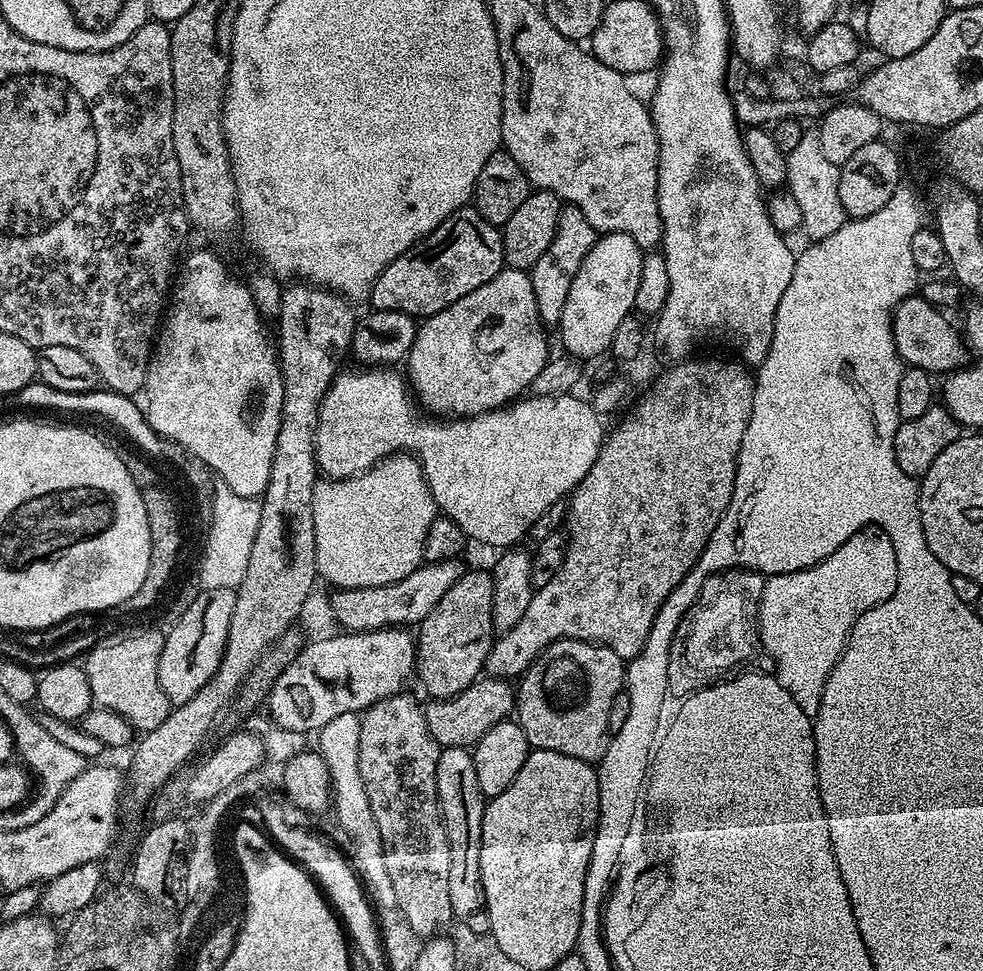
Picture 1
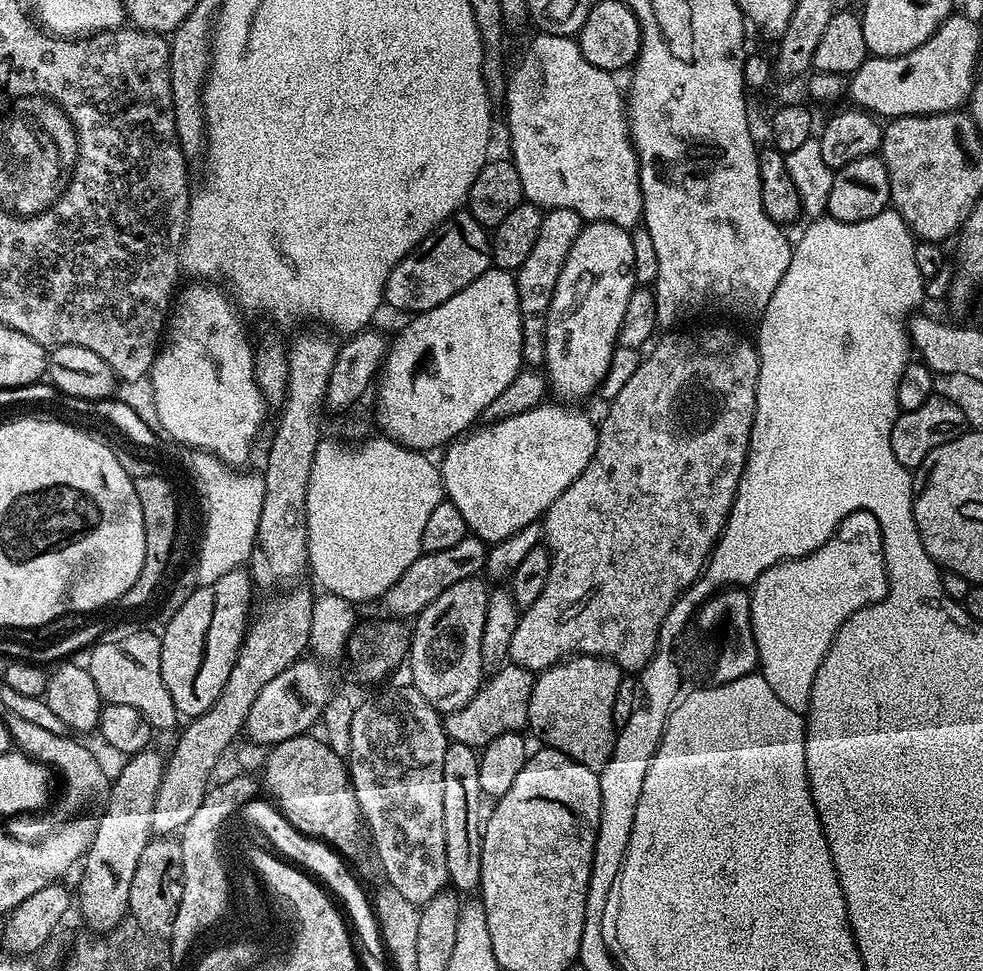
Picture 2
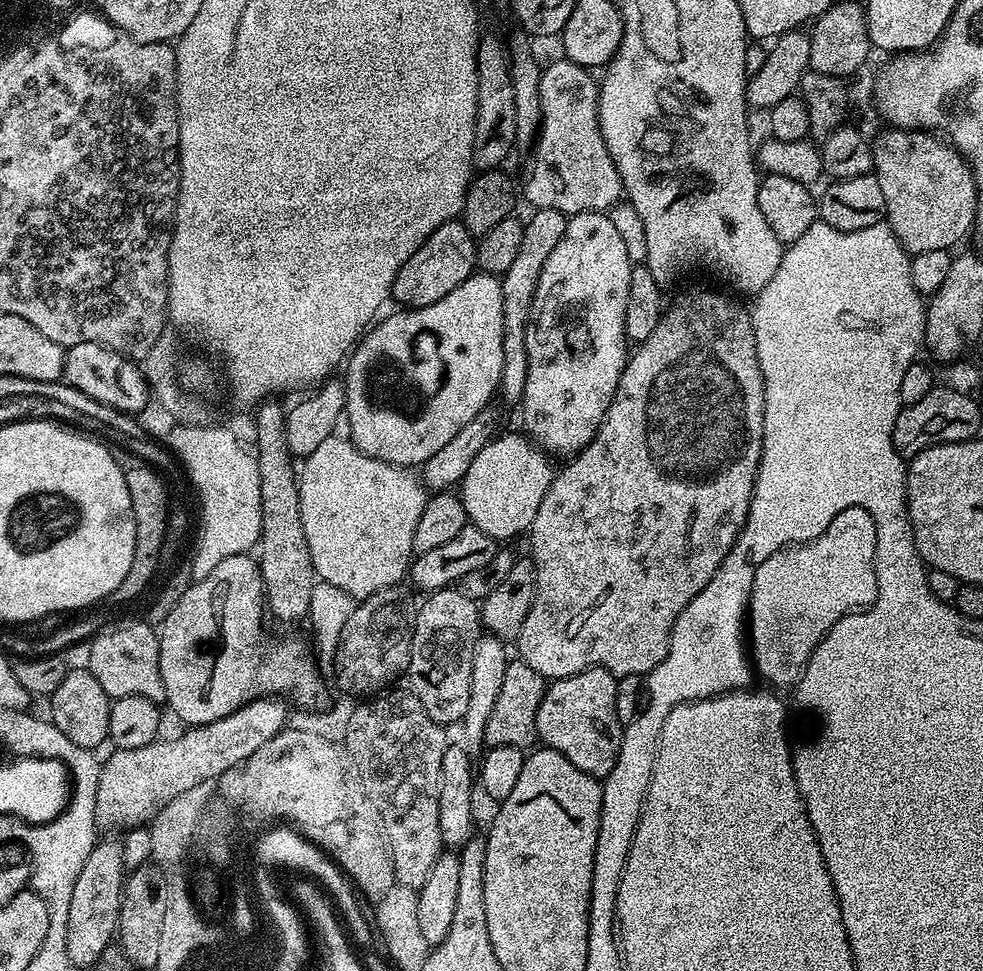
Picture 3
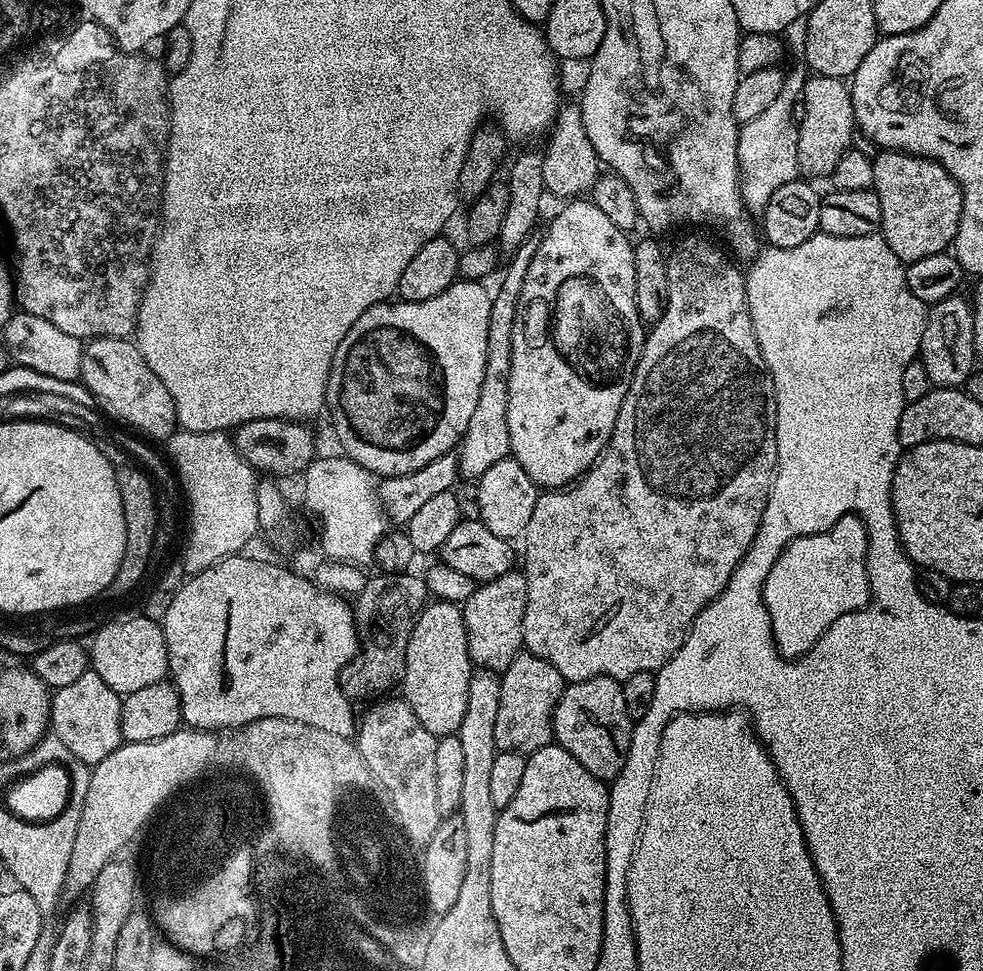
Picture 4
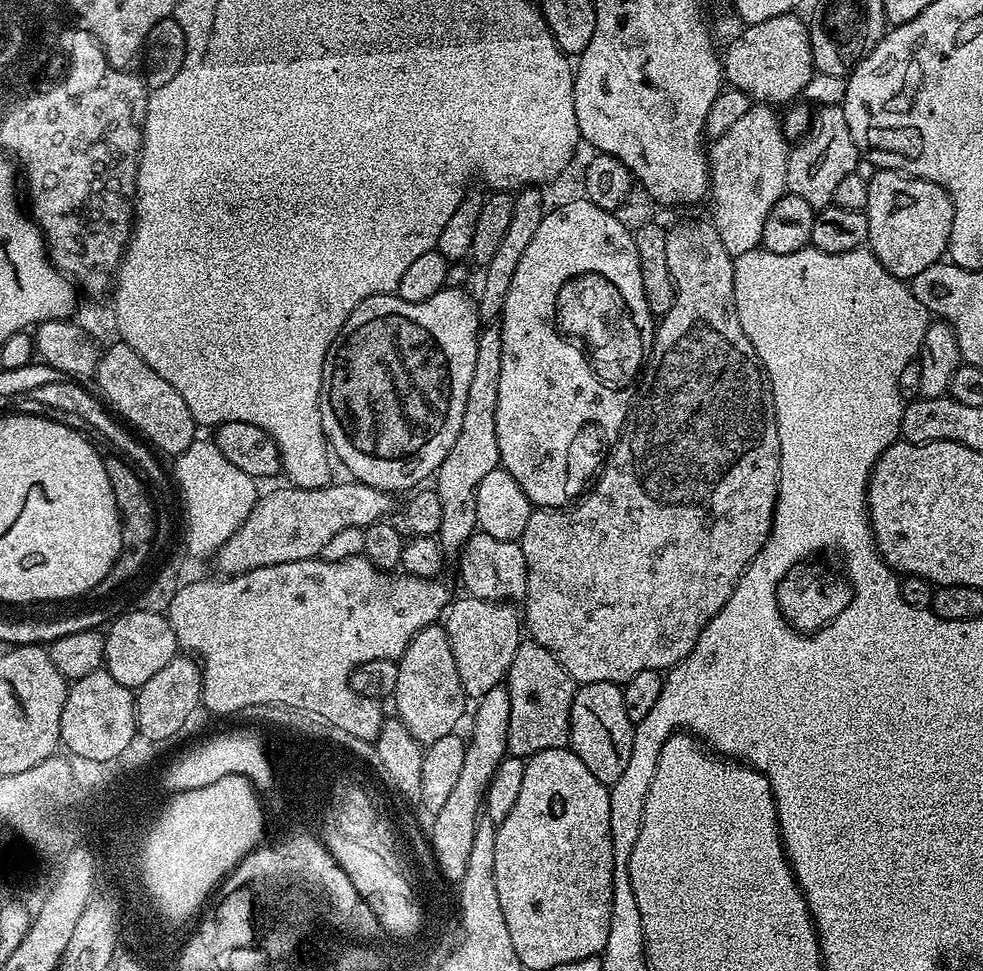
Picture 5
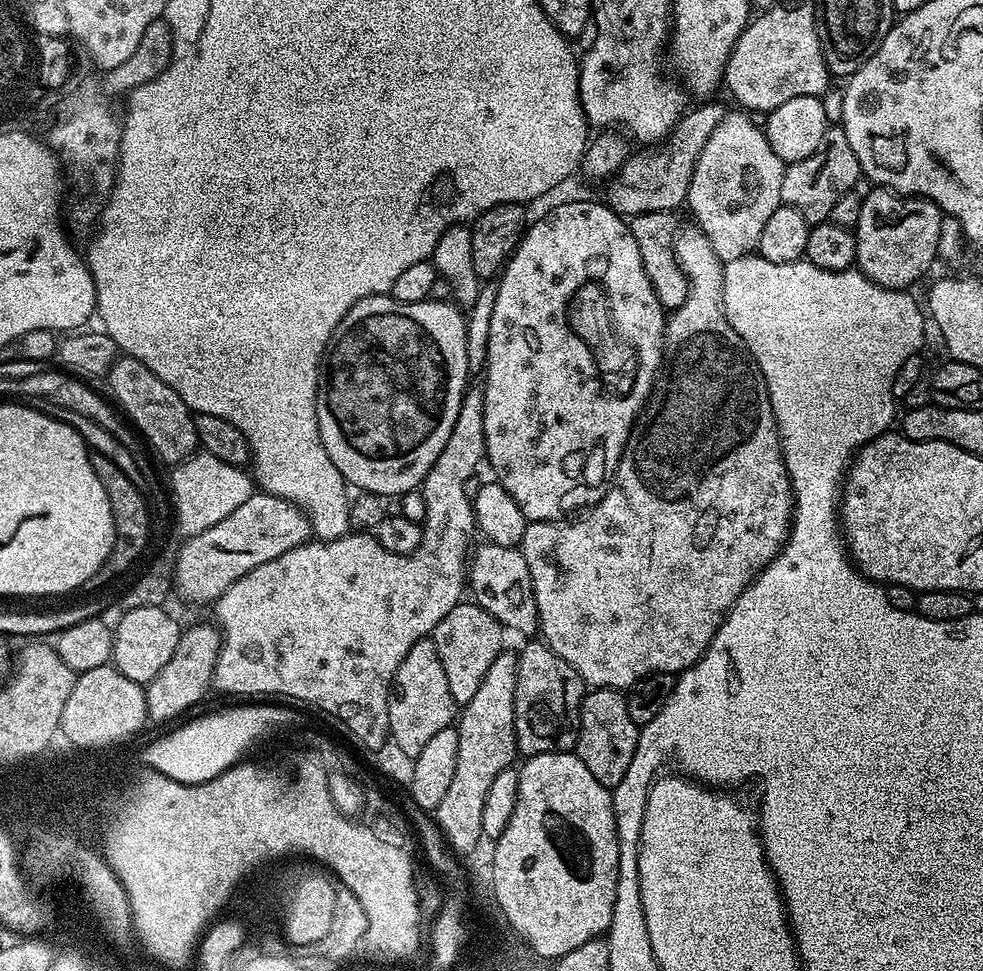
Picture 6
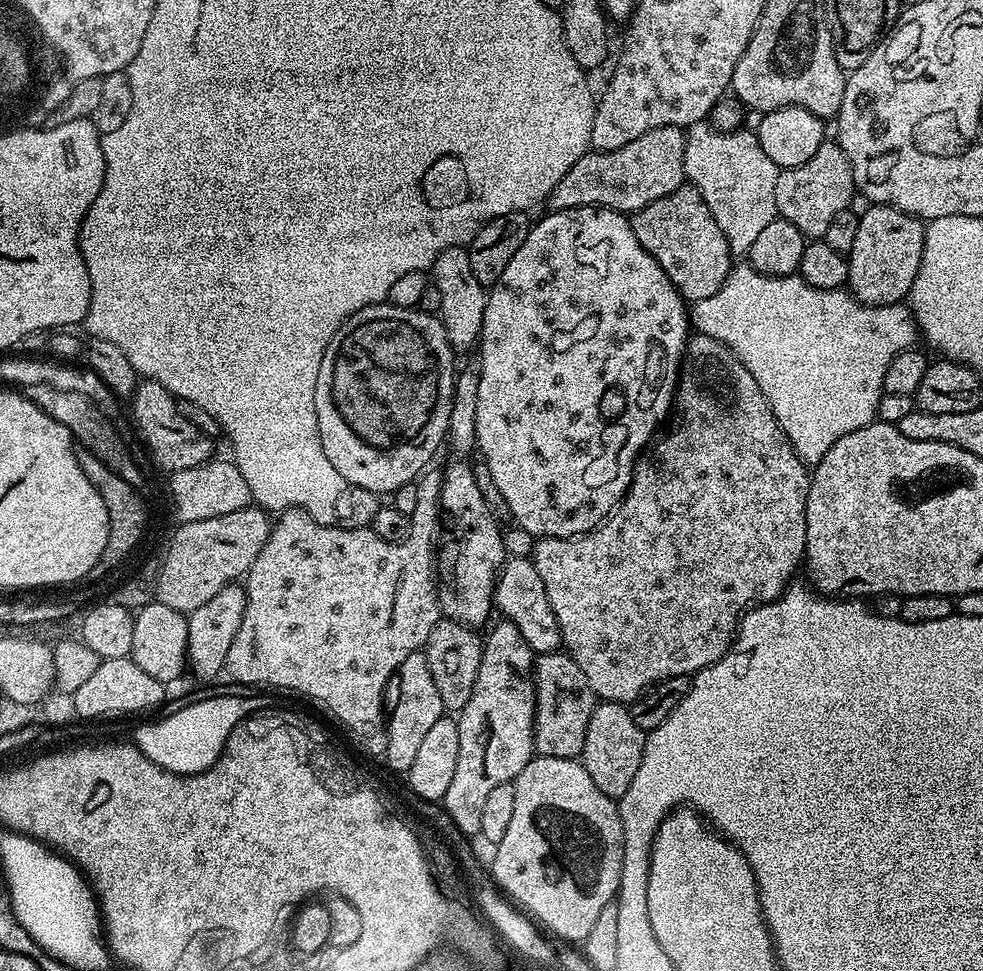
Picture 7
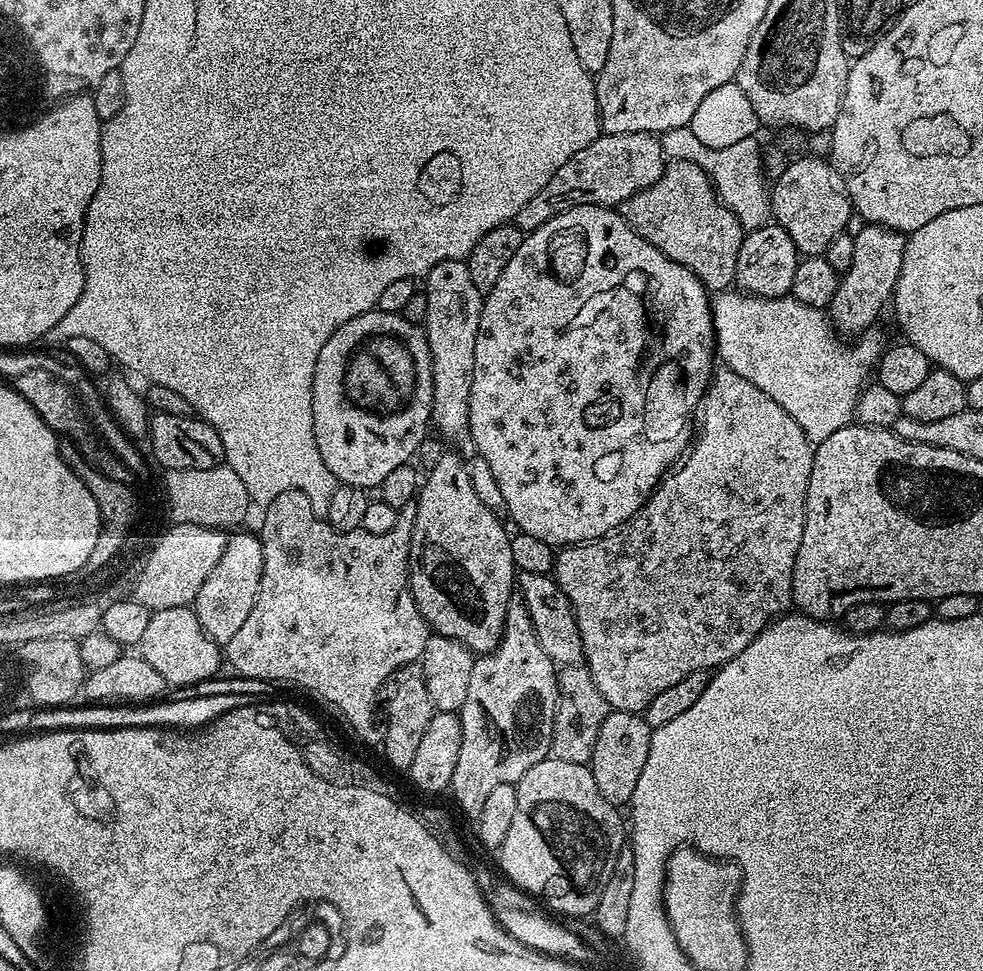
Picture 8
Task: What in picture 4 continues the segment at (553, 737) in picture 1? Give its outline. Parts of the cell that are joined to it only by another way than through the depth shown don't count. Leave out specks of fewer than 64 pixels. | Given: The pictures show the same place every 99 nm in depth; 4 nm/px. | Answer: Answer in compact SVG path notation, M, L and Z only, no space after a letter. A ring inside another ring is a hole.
M595 676L565 687L552 715L552 735L555 743L574 754L594 778L611 782L626 766L633 723L624 705L623 683L609 676Z

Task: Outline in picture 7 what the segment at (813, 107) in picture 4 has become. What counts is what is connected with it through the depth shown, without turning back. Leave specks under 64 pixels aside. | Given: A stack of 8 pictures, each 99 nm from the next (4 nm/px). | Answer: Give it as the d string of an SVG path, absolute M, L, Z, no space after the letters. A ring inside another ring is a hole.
M828 138L818 146L817 153L808 162L781 171L774 185L774 202L779 219L794 222L806 238L822 238L831 220L853 203L851 200L855 192L856 183L850 162L839 143Z

